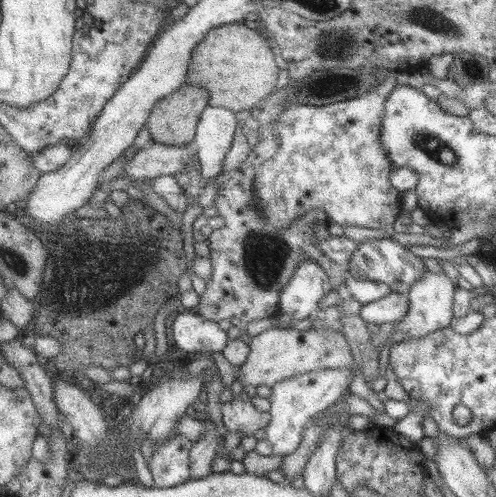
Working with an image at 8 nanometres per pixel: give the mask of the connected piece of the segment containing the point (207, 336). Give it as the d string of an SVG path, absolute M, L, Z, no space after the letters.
M180 309L179 314L172 321L171 334L176 349L181 349L187 353L221 353L227 344L227 333L221 330L217 323L207 321L205 318L197 315L194 310Z

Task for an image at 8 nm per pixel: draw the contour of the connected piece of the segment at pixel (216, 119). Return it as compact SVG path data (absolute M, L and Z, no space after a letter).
M207 105L199 116L194 134L201 176L213 178L222 170L225 153L235 134L235 113Z

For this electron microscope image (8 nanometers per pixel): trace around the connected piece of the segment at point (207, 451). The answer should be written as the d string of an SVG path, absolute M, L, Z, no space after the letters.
M203 420L205 430L201 438L192 442L189 449L189 474L191 478L203 478L211 473L211 461L216 456L217 442L219 434L215 425L209 420Z

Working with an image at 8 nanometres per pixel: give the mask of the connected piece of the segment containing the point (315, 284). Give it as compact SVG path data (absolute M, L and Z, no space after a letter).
M301 262L289 283L280 291L278 310L296 321L312 315L319 301L330 291L332 285L325 271L315 262Z

